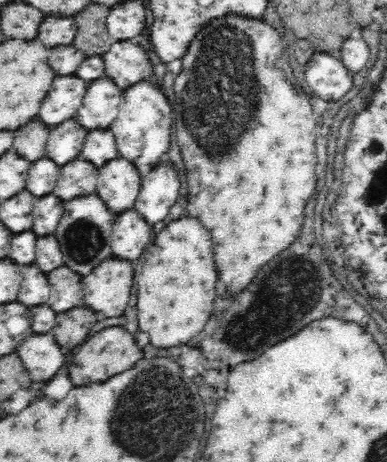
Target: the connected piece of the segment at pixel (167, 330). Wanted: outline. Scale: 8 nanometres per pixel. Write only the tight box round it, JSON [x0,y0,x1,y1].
[135,218,217,348]

